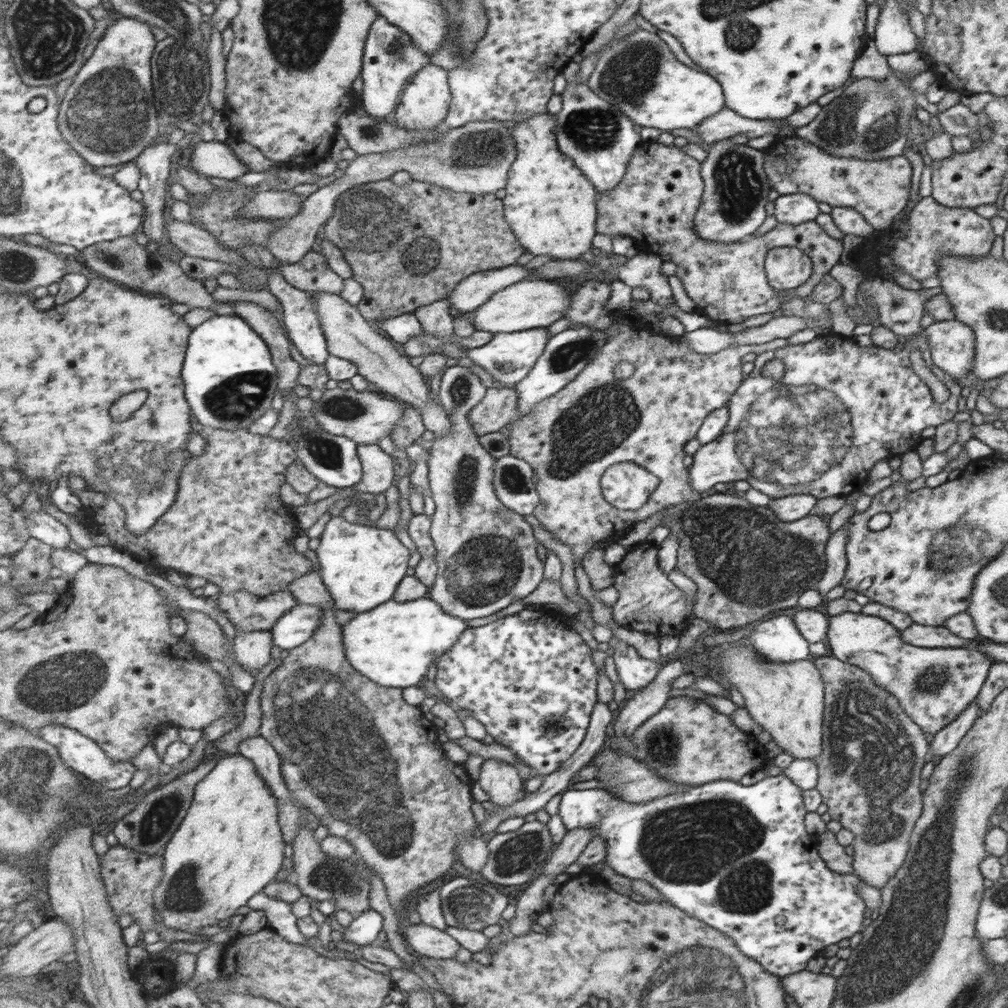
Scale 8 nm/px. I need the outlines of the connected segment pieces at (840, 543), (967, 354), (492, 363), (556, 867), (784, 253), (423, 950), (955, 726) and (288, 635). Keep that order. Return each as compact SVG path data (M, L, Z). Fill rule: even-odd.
M840 527L831 533L830 540L825 546L825 555L827 559L827 568L818 579L816 588L822 598L834 586L840 584L843 578L846 567L845 545L848 541L848 530L845 527Z
M959 320L934 322L919 334L926 338L932 363L952 379L969 376L974 364L974 332Z
M546 327L517 333L501 333L495 335L486 345L469 349L467 356L474 364L487 370L494 380L507 385L517 385L534 369L551 337L549 328Z
M575 829L568 831L566 836L554 849L554 853L542 867L541 874L557 874L565 872L567 866L578 862L587 845L595 838L593 829Z
M797 248L771 249L765 260L766 278L777 290L793 290L814 277L813 260Z
M411 924L403 929L405 944L409 944L417 953L429 958L456 958L462 948L454 936L446 930L433 928L428 924Z
M973 701L962 714L955 717L955 720L950 725L947 725L944 729L939 730L937 734L933 735L930 752L927 753L926 761L931 761L933 756L941 758L944 754L951 752L959 744L959 740L965 736L965 732L971 728L977 715L977 704Z
M314 604L298 605L272 628L274 645L291 651L310 641L322 625L324 610Z

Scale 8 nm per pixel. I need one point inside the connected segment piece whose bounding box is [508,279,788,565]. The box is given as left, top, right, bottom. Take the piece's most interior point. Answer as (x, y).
(595, 421)

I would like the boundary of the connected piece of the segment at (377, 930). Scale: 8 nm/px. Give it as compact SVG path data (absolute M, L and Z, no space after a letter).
M368 910L355 916L354 920L343 930L344 940L361 948L382 940L385 918L377 910Z

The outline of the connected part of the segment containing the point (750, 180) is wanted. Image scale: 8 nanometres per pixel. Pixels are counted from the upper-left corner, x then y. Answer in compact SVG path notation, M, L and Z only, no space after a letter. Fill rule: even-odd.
M715 141L706 150L706 157L700 162L700 178L705 184L702 202L694 216L694 224L698 230L698 237L711 243L722 243L727 245L744 240L751 236L765 220L765 206L770 204L773 196L767 184L767 177L762 167L764 151L747 147L744 144L735 144L731 141Z

